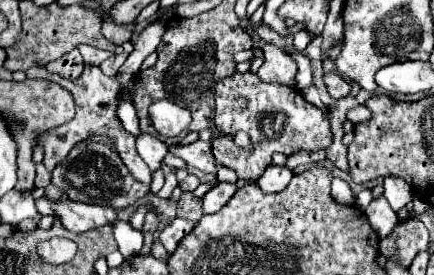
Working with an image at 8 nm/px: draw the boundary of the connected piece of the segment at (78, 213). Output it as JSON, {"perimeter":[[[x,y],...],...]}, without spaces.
{"perimeter":[[[39,198],[35,206],[39,214],[57,214],[63,226],[71,232],[87,232],[97,226],[113,224],[117,220],[117,210],[109,206],[89,206],[83,202],[73,202],[69,198],[63,198],[57,202]]]}

